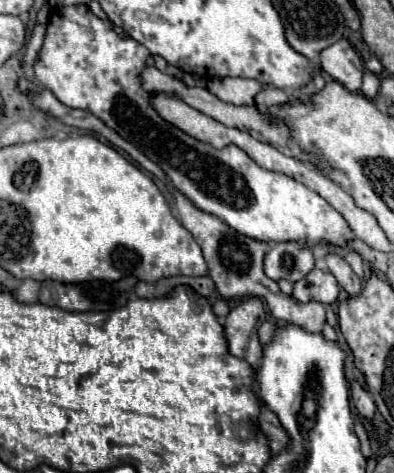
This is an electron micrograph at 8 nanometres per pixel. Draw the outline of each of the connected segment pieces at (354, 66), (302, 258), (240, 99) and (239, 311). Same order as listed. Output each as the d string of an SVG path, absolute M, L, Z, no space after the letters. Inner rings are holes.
M347 39L333 43L325 53L321 53L321 69L329 73L335 81L347 87L351 93L361 91L363 83L363 61L353 51Z
M277 243L265 255L265 271L271 279L289 279L291 283L299 281L313 269L315 259L309 245L303 243Z
M223 77L223 79L211 79L207 83L207 89L225 103L253 105L253 97L263 89L263 85L253 81L253 79Z
M259 297L245 299L235 309L231 309L231 313L225 319L225 335L229 341L229 351L233 355L245 359L247 363L251 363L255 371L257 371L257 363L261 361L261 341L257 337L257 329L261 325L261 321L265 321L265 307L263 307L263 301Z

